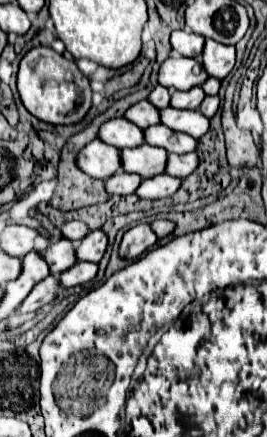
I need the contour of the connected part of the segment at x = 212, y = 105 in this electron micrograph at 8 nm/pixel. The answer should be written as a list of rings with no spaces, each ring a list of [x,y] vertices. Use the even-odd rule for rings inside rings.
[[[206,96],[204,98],[204,102],[200,104],[200,112],[206,116],[206,118],[212,118],[214,114],[216,114],[216,110],[218,110],[218,104],[220,104],[220,100],[218,100],[218,96]]]

